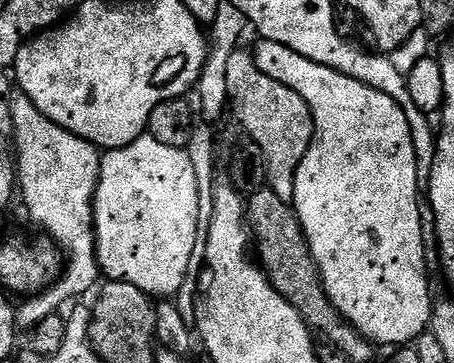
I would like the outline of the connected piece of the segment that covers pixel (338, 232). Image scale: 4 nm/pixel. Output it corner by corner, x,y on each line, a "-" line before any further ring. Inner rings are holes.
263,39
257,40
254,56
258,71
262,75
276,77
278,83
290,87
290,91
298,91
302,99
312,112
312,122
316,128
312,132
312,142
298,167
298,175
294,179
294,199
291,204
296,210
296,217
300,220
300,226
304,228
304,234
308,240
310,251
316,260
316,266
320,269
320,278
324,281
324,290
334,303
334,307
354,326
366,340
373,346
392,345
391,347
408,347
421,337
432,324
432,307
434,297
428,294
428,272
430,266
424,258
424,217
420,214
420,201
422,205
422,186
418,183
418,167
416,166
416,148
410,131
410,123
406,123
406,115
402,115
402,107
390,99
390,95
382,95
374,87
366,83
358,83
358,79
350,79
330,67
322,67
322,63
314,63
314,59
306,59
306,55
298,55
298,51
290,51
282,43
274,43

